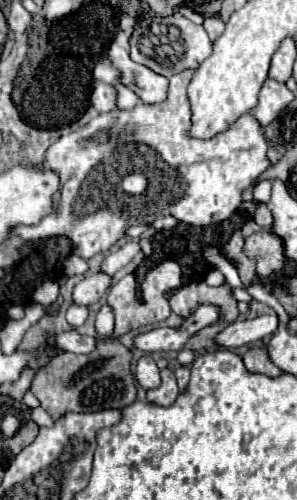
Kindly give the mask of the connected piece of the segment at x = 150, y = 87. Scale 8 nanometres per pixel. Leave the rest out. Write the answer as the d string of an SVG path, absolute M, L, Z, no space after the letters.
M111 45L109 61L121 71L121 83L131 87L143 103L161 103L167 99L167 77L157 75L151 69L131 61L127 49Z

